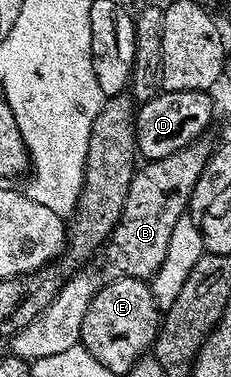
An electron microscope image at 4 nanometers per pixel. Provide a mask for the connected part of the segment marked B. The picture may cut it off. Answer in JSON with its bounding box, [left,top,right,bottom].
[105,142,209,280]

